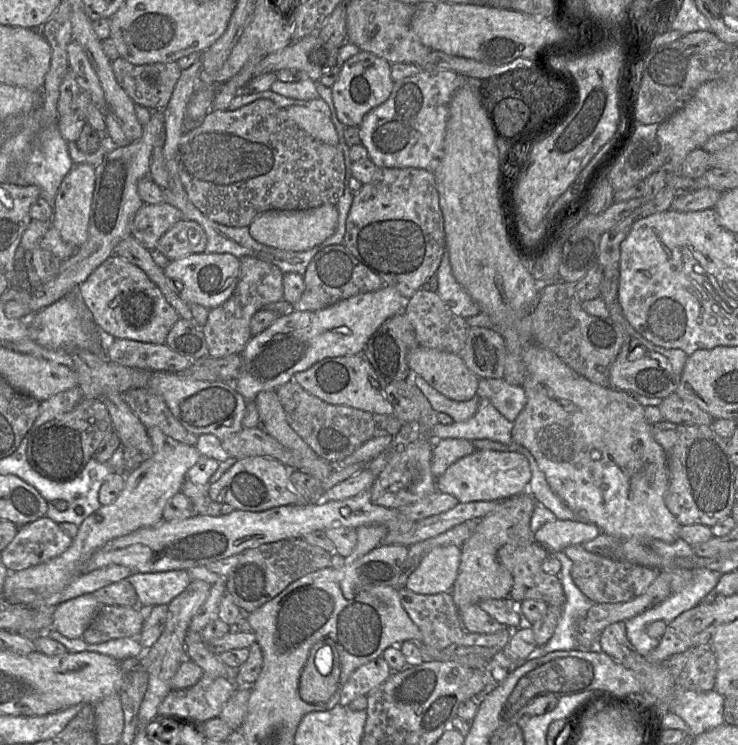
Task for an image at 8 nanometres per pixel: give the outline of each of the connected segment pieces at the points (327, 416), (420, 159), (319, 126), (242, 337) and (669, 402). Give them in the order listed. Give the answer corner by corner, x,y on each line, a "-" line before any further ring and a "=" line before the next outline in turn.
293,379
276,390
287,421
293,430
321,458
341,463
362,444
378,436
395,436
403,422
394,415
382,415
345,405
329,404
306,391
=
422,70
419,74
415,76
407,77
400,81
396,81
394,83
394,87
389,98
379,106
372,109
368,114
366,114
359,126
361,144
367,149
369,159
378,168
417,168
434,173
434,171
438,168
444,157
444,142
450,103
456,90
463,86
466,83
466,80
467,77
451,70
=
300,105
289,106
285,110
288,117
312,137
330,145
338,145
336,128
330,117
321,111
=
250,256
240,258
240,263
240,274
233,294
223,304
209,310
207,322
202,327
208,356
213,358
241,354
253,337
250,323
254,314
270,303
283,300
284,273
276,265
=
675,392
658,406
664,421
685,425
710,426
714,419
695,403
679,397

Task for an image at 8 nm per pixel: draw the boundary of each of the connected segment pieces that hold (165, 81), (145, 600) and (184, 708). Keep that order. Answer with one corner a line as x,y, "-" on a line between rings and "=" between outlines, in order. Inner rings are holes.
122,57
112,62
112,69
133,102
151,111
167,107
182,72
177,61
134,65
=
186,570
135,573
126,580
135,588
139,606
168,605
192,582
=
204,675
195,685
173,690
158,708
159,717
174,717
183,721
205,723
219,717
223,706
235,693
239,682

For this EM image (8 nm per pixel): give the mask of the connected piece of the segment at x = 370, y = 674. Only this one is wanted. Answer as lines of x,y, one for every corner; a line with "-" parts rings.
382,656
363,664
350,675
345,683
340,696
340,705
348,706
358,696
366,696
383,684
392,673
393,671

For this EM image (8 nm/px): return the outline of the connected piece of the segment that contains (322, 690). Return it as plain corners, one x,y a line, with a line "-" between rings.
317,642
310,650
306,664
301,672
299,694
309,704
325,704
337,689
340,679
340,660
334,664
329,675
322,675
316,667
316,650
321,647

